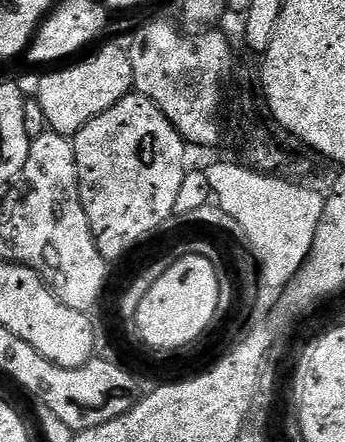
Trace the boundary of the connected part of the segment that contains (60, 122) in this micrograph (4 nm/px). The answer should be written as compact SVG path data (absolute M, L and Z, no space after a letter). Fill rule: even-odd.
M105 46L94 58L86 62L74 61L74 66L53 68L50 74L41 78L35 94L36 102L47 116L49 130L54 134L72 136L80 132L95 116L107 112L119 100L123 100L133 90L133 73L128 49Z

